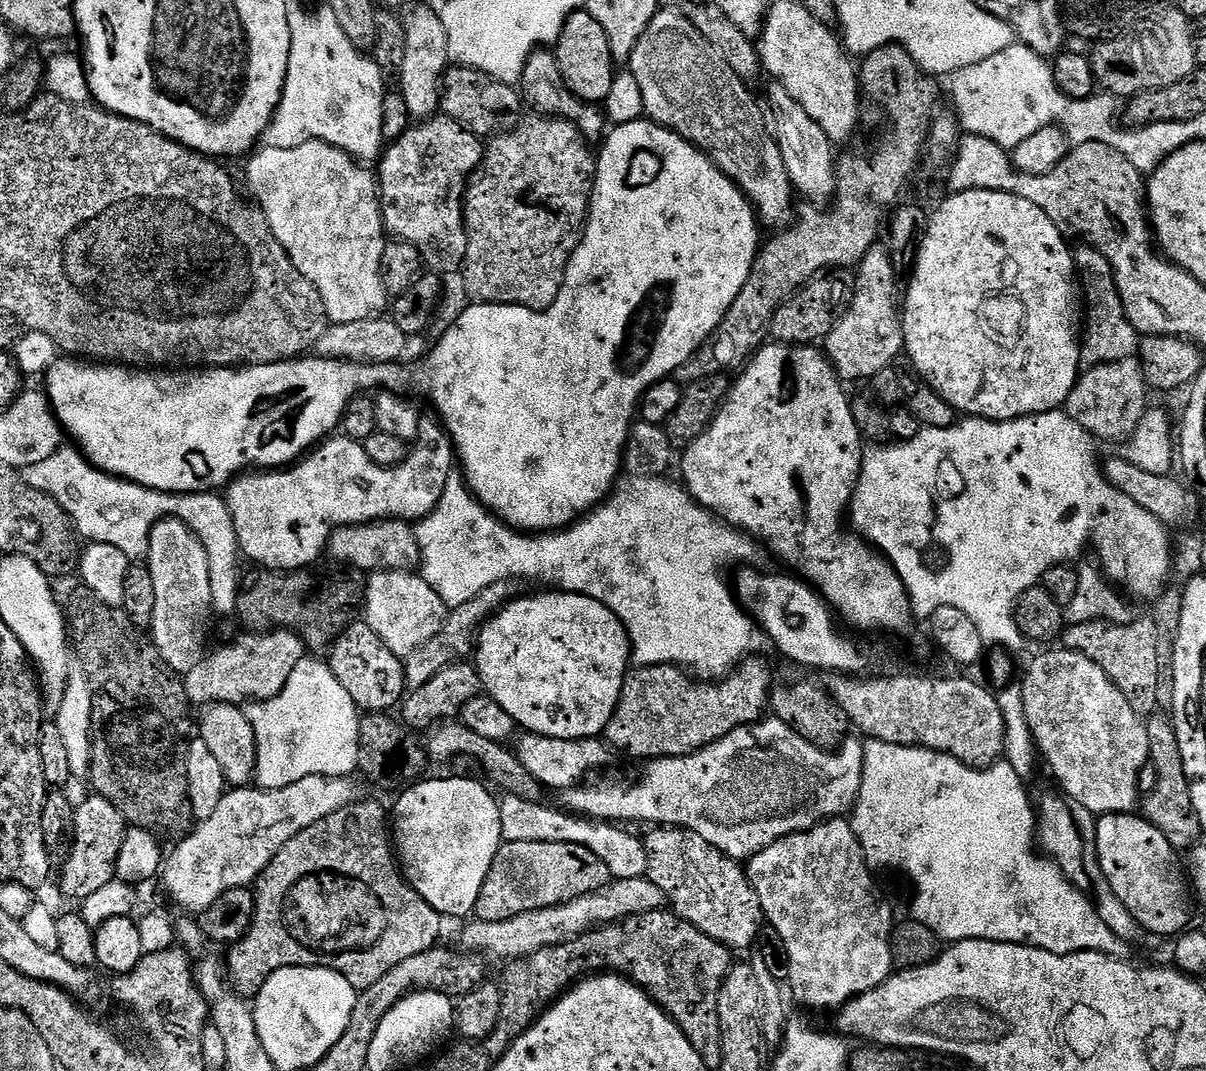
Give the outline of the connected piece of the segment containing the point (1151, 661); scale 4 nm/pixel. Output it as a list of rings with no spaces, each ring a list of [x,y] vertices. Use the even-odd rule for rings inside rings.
[[[1137,618],[1131,624],[1111,624],[1109,620],[1082,622],[1065,627],[1063,647],[1090,658],[1122,690],[1130,706],[1141,714],[1157,711],[1156,699],[1160,696],[1160,632],[1152,620]]]

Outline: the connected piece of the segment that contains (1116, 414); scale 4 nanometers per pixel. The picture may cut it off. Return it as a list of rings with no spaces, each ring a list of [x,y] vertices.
[[[1139,359],[1119,360],[1088,368],[1070,390],[1066,411],[1078,426],[1082,426],[1097,441],[1127,441],[1140,427],[1144,413],[1149,411],[1148,381],[1144,379],[1144,366]]]

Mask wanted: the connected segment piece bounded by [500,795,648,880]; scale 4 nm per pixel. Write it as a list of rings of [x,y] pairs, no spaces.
[[[505,795],[500,800],[502,834],[507,842],[566,842],[586,846],[590,854],[598,854],[606,862],[606,870],[618,880],[629,880],[644,876],[648,871],[646,850],[643,839],[631,836],[627,827],[617,826],[612,822],[601,822],[583,818],[578,814],[569,814],[559,807],[547,808],[544,802],[524,801],[516,796]]]

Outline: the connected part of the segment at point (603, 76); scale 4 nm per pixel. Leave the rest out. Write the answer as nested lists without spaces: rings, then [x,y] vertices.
[[[588,11],[570,14],[570,18],[562,26],[562,34],[556,40],[554,51],[562,70],[562,78],[574,95],[588,104],[603,105],[618,72],[614,67],[606,31],[602,30],[602,26]]]

